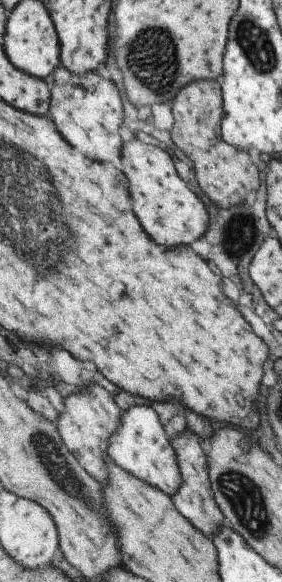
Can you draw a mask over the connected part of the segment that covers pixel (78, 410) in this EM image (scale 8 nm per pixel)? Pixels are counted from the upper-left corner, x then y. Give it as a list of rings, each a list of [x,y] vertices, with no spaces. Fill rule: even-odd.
[[[94,382],[88,385],[91,386],[89,389],[82,389],[83,392],[64,399],[66,412],[59,414],[56,426],[64,444],[82,468],[100,484],[106,485],[109,482],[106,460],[110,437],[119,427],[123,412],[107,390]]]

